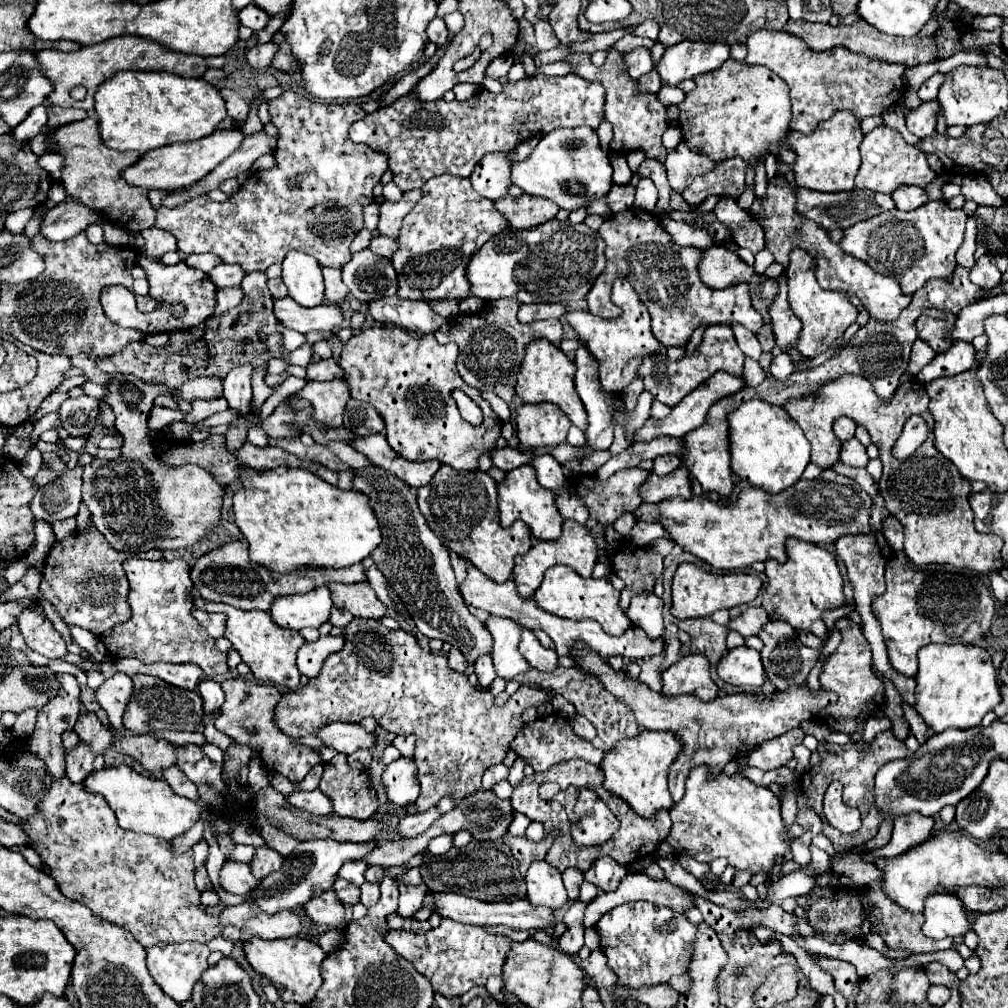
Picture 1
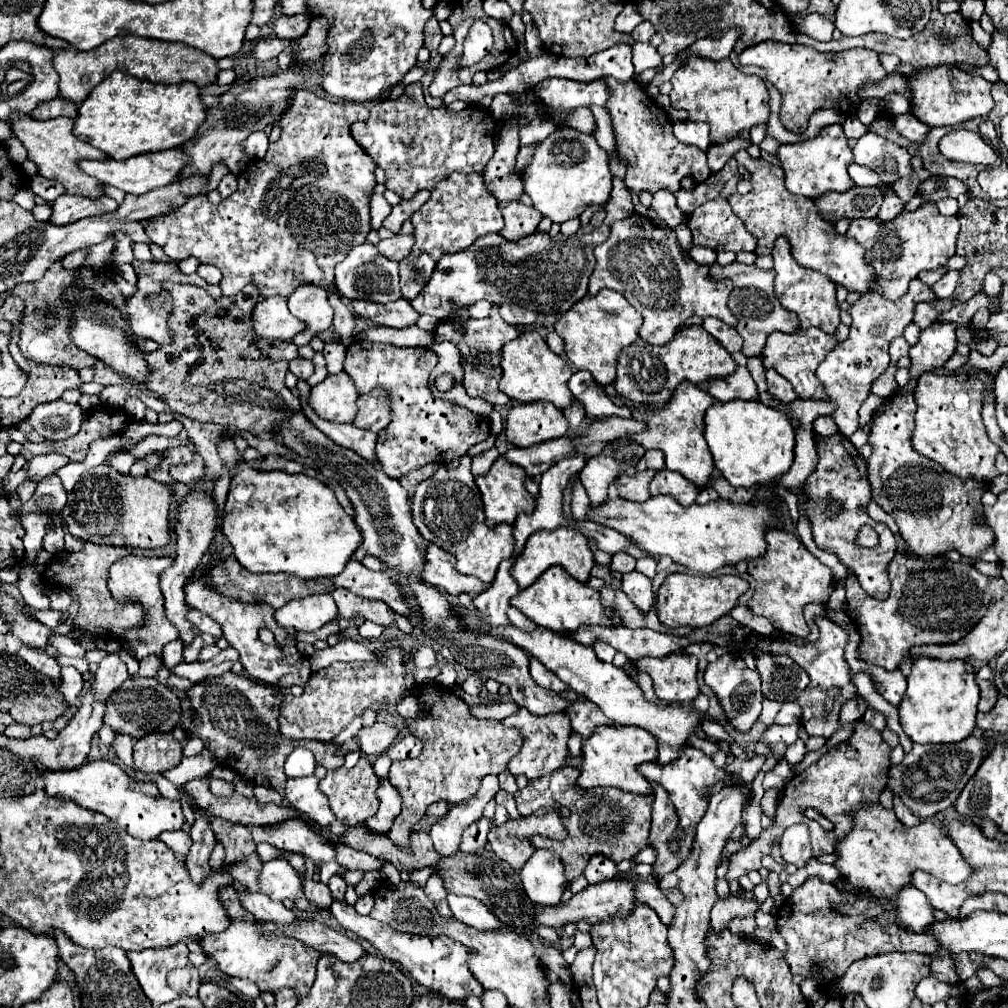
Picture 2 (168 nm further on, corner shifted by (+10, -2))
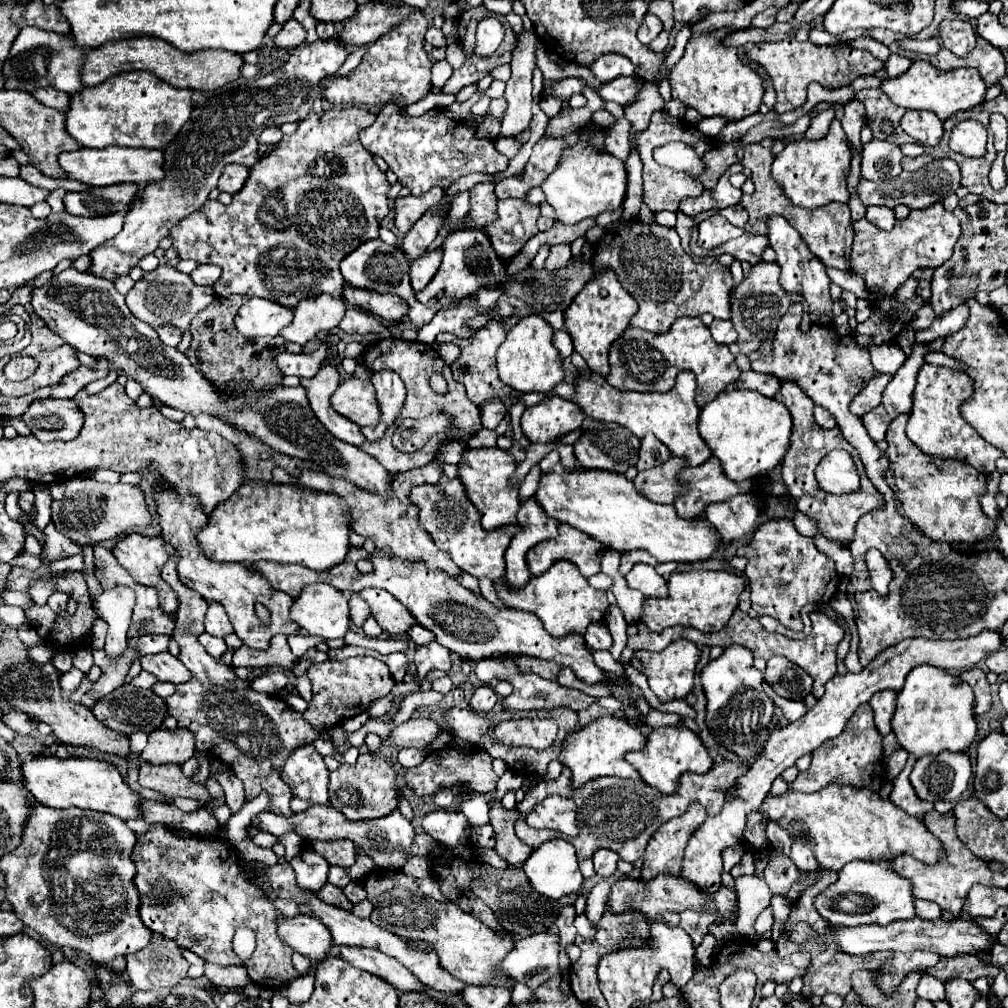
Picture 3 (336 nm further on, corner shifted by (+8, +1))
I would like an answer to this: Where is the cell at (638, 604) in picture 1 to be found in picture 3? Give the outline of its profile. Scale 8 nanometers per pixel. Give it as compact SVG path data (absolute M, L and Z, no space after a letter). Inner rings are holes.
M635 564L631 572L625 576L629 586L643 592L643 596L657 596L665 598L667 596L667 582L663 576L657 574L657 570L649 564Z

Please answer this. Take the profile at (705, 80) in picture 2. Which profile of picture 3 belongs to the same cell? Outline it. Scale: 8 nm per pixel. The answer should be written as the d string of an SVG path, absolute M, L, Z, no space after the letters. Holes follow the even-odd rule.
M725 28L711 30L705 34L693 34L691 40L687 42L683 58L671 68L669 82L673 88L673 98L679 98L683 104L695 108L701 116L725 116L729 120L741 120L759 110L763 98L763 86L761 86L761 78L741 62L737 48L727 48L723 44L723 36L727 36Z

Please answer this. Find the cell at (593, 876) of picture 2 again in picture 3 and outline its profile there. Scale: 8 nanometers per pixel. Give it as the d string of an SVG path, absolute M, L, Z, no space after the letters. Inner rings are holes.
M597 850L593 854L593 862L595 862L595 872L603 878L609 878L615 874L617 870L617 860L619 860L619 854L613 852L613 850Z

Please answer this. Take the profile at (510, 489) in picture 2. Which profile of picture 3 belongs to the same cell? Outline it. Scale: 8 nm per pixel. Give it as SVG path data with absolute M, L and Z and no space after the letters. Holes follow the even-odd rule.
M467 448L457 464L457 478L461 480L469 500L475 504L479 512L481 528L493 530L503 524L515 524L517 522L517 510L519 510L519 490L509 486L509 478L517 468L515 458L511 452L505 452L501 448Z

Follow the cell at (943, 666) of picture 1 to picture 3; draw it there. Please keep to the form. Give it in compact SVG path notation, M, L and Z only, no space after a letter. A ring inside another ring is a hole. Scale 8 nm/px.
M919 666L907 676L905 686L897 694L897 710L891 720L893 734L899 748L915 756L937 756L943 750L965 752L977 734L977 722L973 718L973 690L957 676L947 674L935 666Z

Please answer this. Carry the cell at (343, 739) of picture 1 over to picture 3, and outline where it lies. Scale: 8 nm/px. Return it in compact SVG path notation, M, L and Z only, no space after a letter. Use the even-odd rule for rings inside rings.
M411 718L397 728L391 730L389 742L403 748L403 746L413 746L413 748L425 748L429 742L433 742L443 728L429 718Z

